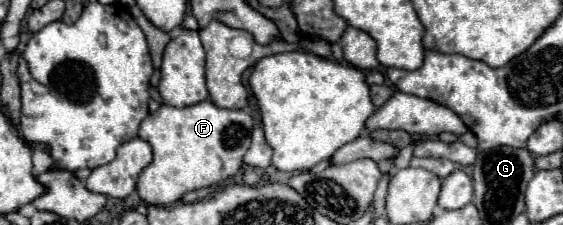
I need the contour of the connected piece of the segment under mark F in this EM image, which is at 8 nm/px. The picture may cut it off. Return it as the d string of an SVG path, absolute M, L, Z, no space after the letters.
M210 100L186 108L162 104L140 124L140 138L144 138L154 152L152 164L142 170L136 184L140 198L152 206L170 206L188 192L222 184L236 176L244 166L252 130L254 118L246 110L224 110Z

